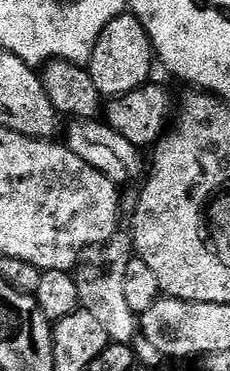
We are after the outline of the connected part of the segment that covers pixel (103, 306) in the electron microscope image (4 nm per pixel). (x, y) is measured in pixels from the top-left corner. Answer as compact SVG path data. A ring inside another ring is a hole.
M124 235L112 237L93 255L93 265L81 263L75 270L81 308L95 315L95 320L101 324L103 331L107 331L110 342L132 346L135 342L133 340L138 340L139 337L139 317L131 311L123 291L123 274L127 271L127 263L131 260L130 238Z

